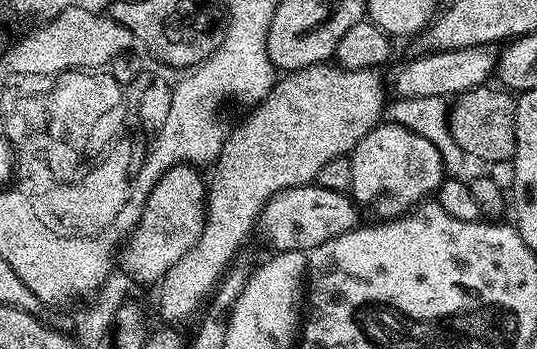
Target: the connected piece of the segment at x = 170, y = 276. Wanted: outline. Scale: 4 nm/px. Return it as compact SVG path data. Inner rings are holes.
M333 62L312 64L306 68L299 69L298 72L282 75L277 83L273 85L273 89L265 95L263 99L256 101L254 108L257 109L255 109L234 132L232 129L232 131L226 135L223 146L221 147L221 152L217 155L217 159L211 168L211 171L213 171L213 181L210 179L207 184L203 234L199 234L199 242L195 242L195 246L191 246L191 250L187 250L187 254L183 254L183 258L179 258L179 262L175 262L175 266L171 266L171 270L167 270L167 274L159 281L159 289L161 288L161 316L165 319L162 321L177 322L173 320L185 320L188 316L193 315L193 317L196 317L199 309L208 301L214 288L220 283L222 276L229 271L231 265L236 261L233 259L236 258L237 251L241 248L241 243L248 238L249 231L252 233L254 229L256 229L257 219L261 216L261 211L265 208L265 203L267 203L276 192L282 192L288 188L298 188L304 184L314 183L319 174L319 170L323 170L323 166L326 162L331 162L331 158L349 156L353 151L353 147L379 123L387 107L387 99L385 100L385 88L381 85L381 80L377 75L378 73L376 71L367 68L363 70L347 70Z

